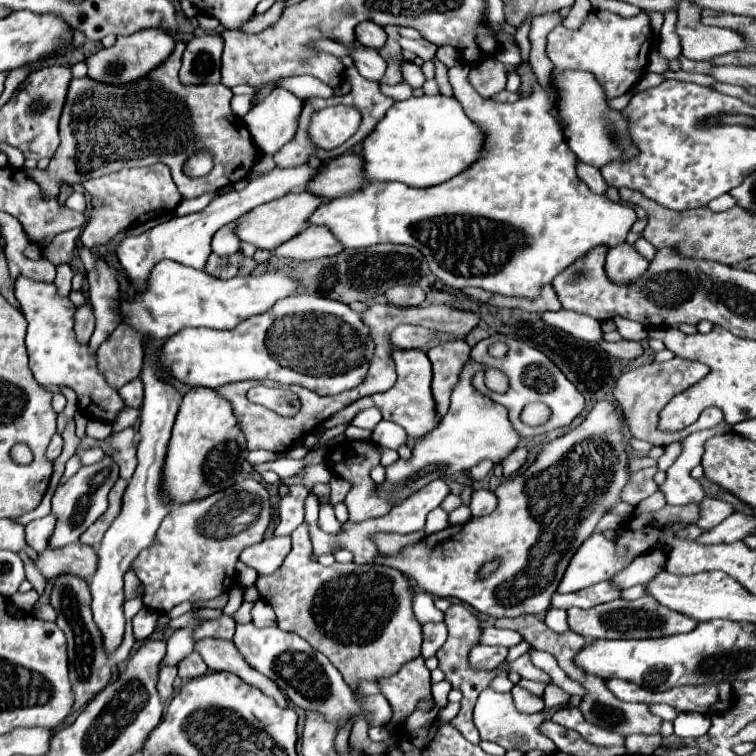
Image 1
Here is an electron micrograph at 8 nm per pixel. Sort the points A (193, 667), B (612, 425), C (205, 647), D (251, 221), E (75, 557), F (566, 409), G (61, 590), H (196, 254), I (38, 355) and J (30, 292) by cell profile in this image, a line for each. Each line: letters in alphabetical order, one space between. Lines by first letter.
A
B
C
D
E
F
G
H
I J

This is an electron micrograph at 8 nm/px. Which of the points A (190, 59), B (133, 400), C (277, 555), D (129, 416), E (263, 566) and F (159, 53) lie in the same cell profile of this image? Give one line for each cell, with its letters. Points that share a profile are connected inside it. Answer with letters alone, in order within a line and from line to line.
A
B
C E
D
F

